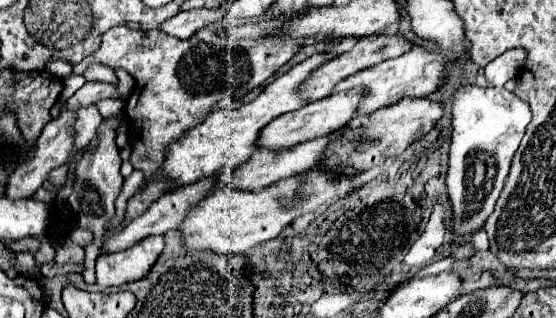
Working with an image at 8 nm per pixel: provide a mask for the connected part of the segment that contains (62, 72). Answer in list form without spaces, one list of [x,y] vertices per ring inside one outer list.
[[[62,60],[49,61],[46,70],[53,76],[65,79],[72,74],[72,66]]]

